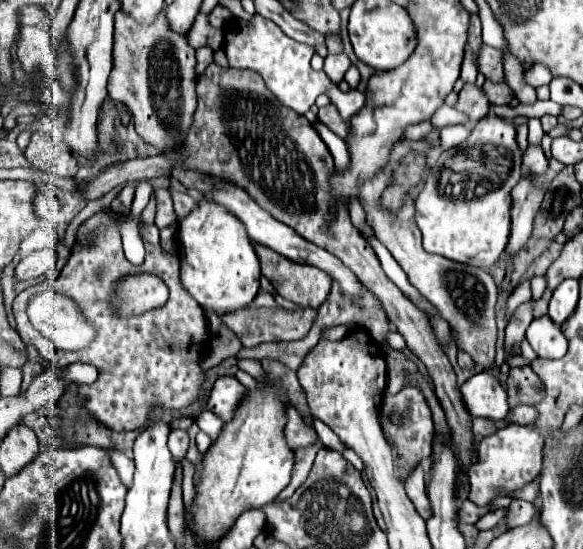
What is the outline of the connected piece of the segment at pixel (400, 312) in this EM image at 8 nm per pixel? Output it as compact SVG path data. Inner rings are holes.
M211 64L197 78L197 112L185 140L183 158L189 168L201 168L203 172L241 184L241 188L247 190L247 194L275 220L291 226L305 240L335 254L361 284L381 300L389 320L405 338L407 348L427 366L435 394L453 430L453 450L457 464L461 464L459 470L467 472L473 454L471 416L463 406L455 372L437 344L437 338L433 338L427 314L405 298L385 276L373 248L351 224L349 212L339 206L337 214L331 218L329 172L333 170L333 156L307 118L279 104L263 84L263 78L253 70L219 68L217 64Z

